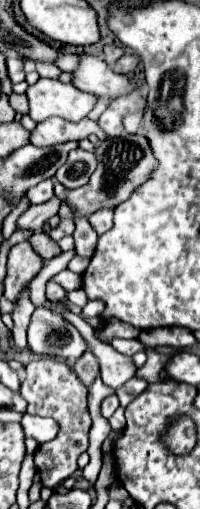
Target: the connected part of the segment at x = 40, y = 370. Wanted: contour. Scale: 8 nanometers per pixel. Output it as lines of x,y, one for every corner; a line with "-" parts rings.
40,358
26,366
26,378
22,380
20,394
28,402
28,414
50,416
60,424
58,436
46,444
42,444
34,456
36,468
42,474
42,484
48,488
56,488
62,480
66,480
68,476
72,476
78,470
76,460
88,448
88,432
92,426
88,406
86,406
88,390
84,388
84,384
80,384
80,378
76,376
76,372
72,372
72,368
68,364
58,362
58,360

